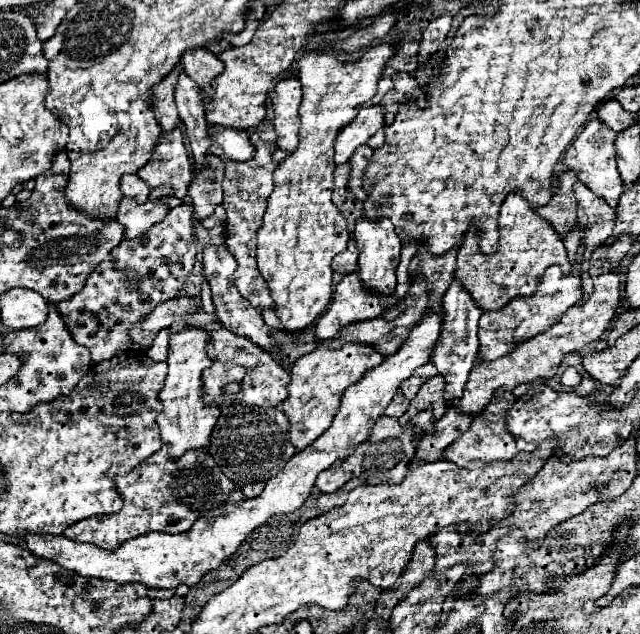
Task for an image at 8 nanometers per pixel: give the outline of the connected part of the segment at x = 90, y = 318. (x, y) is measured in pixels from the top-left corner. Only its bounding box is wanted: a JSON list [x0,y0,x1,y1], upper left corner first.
[57,205,197,365]

